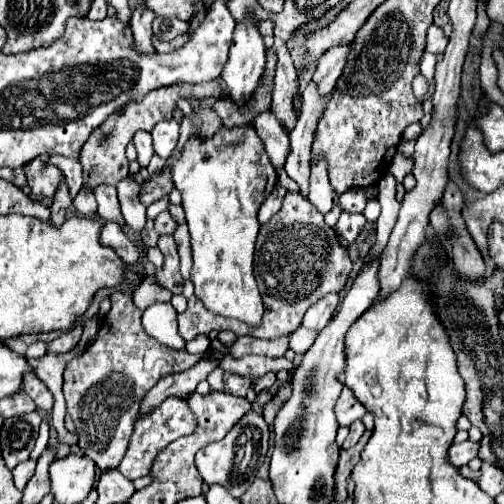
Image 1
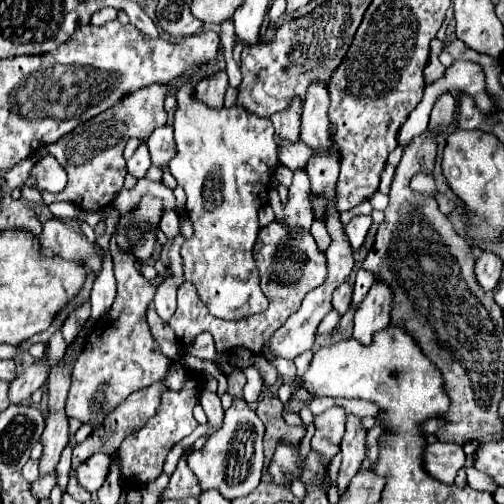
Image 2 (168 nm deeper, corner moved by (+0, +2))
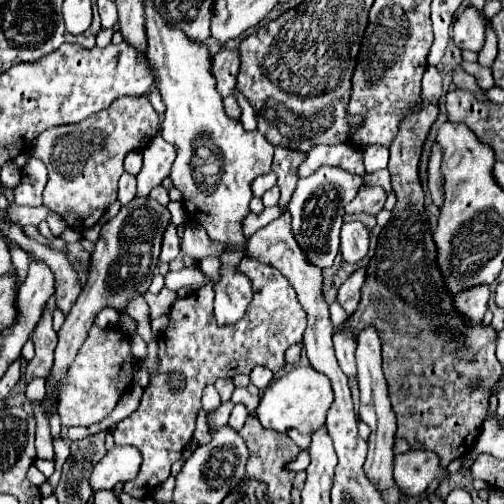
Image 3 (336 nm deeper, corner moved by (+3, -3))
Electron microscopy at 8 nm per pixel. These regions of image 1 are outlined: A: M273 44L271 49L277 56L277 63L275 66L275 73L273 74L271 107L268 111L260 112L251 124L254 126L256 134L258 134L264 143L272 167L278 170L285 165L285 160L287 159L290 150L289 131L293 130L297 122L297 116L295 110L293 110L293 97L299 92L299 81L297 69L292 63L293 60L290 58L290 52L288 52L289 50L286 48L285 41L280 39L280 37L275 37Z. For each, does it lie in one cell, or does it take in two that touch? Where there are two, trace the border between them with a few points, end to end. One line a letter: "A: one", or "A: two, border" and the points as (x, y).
A: two, border (270, 109), (275, 118), (288, 131)

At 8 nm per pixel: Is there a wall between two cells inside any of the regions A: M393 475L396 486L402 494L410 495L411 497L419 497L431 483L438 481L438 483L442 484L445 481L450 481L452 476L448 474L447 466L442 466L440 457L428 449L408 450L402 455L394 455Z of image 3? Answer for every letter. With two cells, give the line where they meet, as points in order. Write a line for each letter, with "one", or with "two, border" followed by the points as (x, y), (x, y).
A: one

